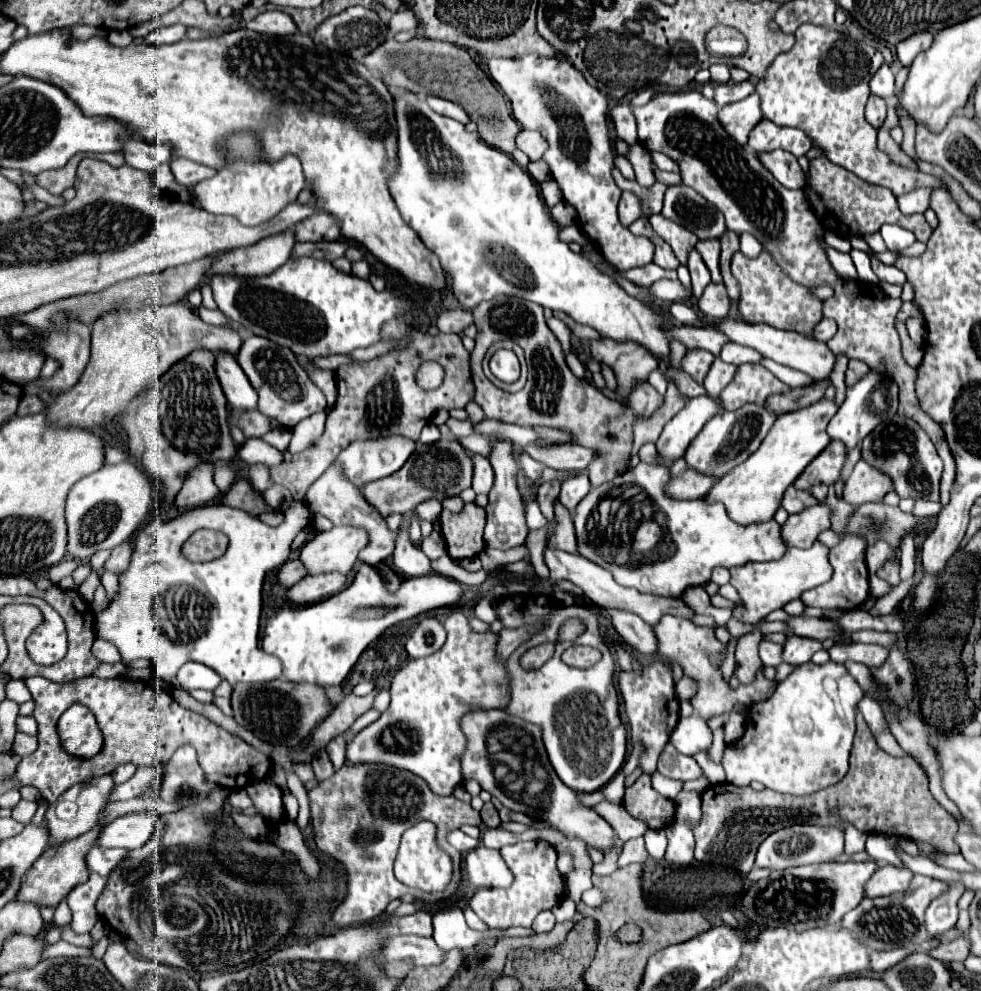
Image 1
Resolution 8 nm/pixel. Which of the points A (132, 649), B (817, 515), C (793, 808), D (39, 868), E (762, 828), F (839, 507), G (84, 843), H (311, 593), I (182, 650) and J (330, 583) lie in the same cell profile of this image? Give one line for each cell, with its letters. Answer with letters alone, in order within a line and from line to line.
A I
B
C E
D G
F
H J

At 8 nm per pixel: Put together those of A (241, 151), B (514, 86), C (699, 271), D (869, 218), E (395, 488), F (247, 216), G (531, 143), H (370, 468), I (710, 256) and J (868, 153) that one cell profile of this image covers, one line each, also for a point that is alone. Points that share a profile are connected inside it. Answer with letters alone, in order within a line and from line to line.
A F
B
C
D
E
G
H
I
J

